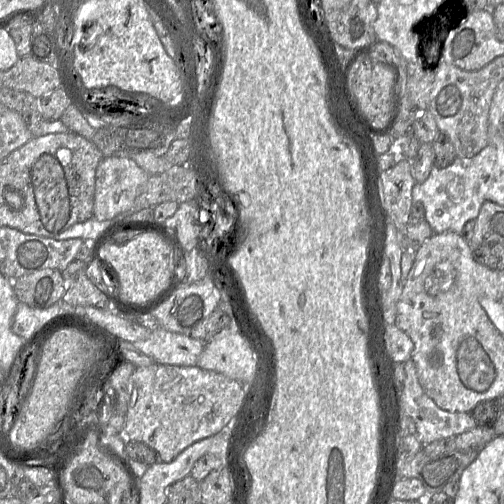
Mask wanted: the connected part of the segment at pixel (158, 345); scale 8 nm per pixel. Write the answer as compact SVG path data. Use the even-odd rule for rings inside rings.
M160 327L152 330L148 339L133 343L156 363L177 366L196 366L205 344L190 335L170 332Z

